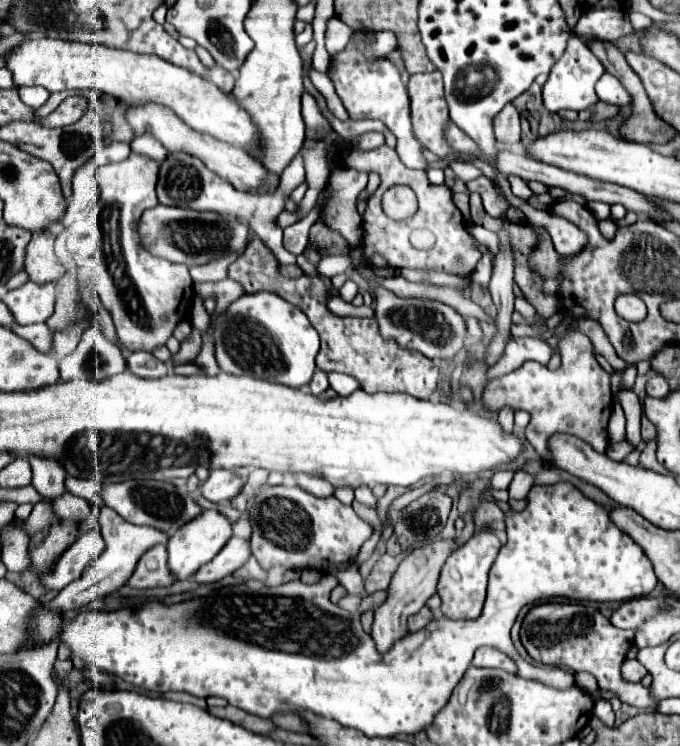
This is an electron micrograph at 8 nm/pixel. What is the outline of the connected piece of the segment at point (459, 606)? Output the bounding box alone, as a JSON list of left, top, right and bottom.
[437,532,501,620]

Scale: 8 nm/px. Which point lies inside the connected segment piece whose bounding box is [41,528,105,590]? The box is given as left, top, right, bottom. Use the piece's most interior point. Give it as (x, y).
(89, 545)

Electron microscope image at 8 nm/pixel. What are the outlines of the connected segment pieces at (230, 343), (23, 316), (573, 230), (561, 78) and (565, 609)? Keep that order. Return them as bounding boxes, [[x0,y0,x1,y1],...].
[[215,292,320,388],[1,280,55,324],[471,159,587,256],[543,36,605,112],[521,602,657,710]]

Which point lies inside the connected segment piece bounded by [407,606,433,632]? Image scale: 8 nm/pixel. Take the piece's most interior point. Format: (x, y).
(418, 620)

